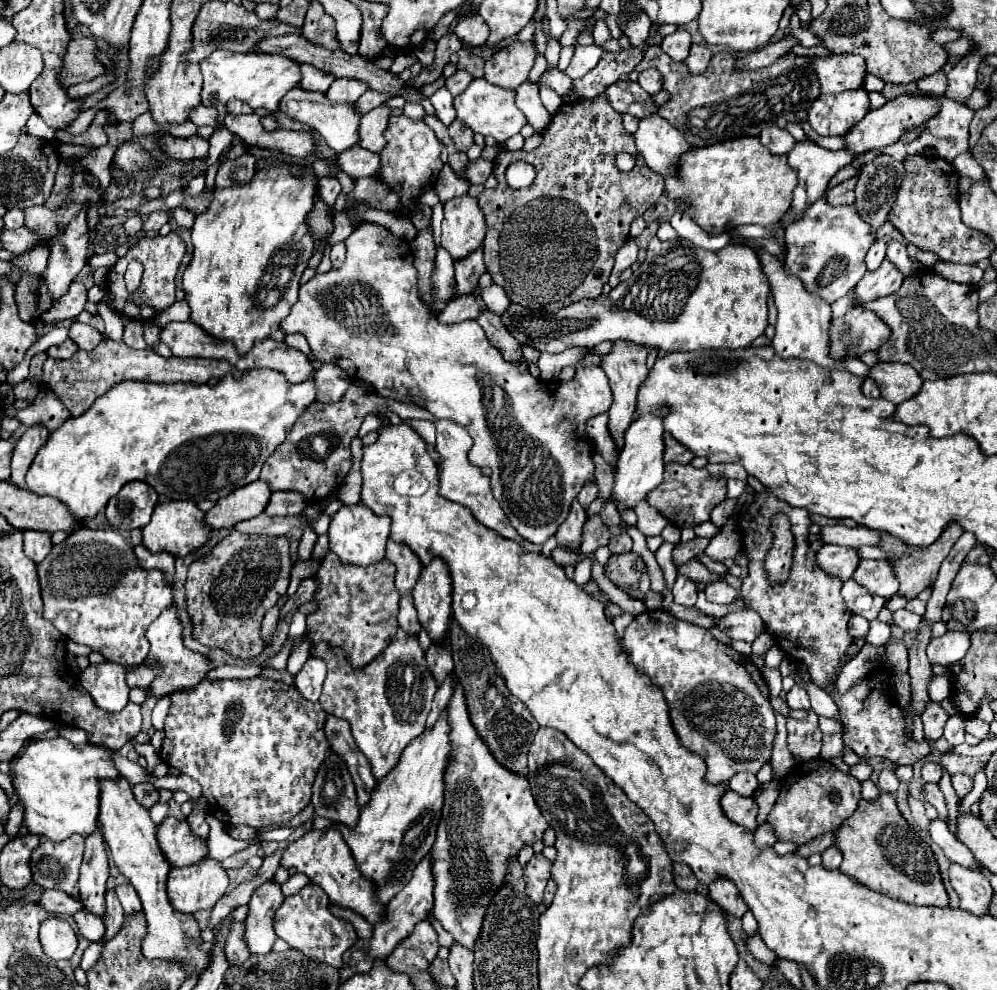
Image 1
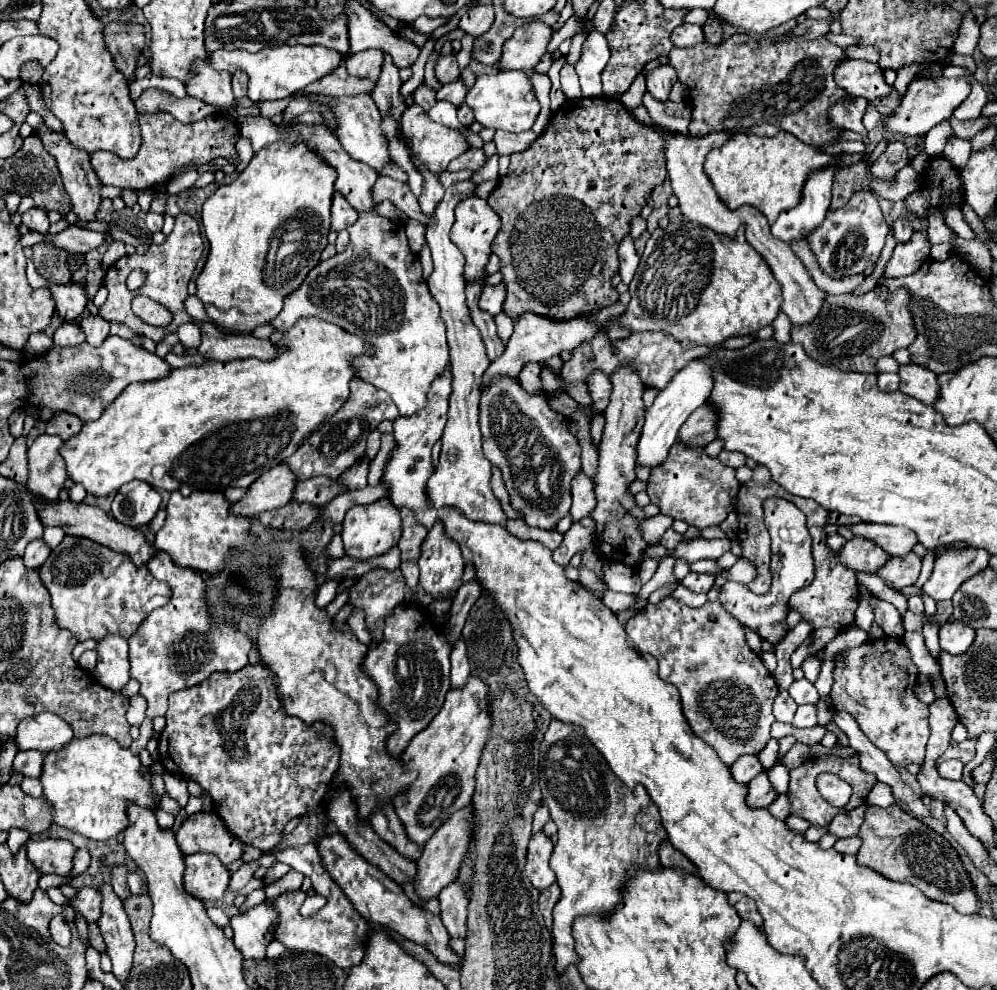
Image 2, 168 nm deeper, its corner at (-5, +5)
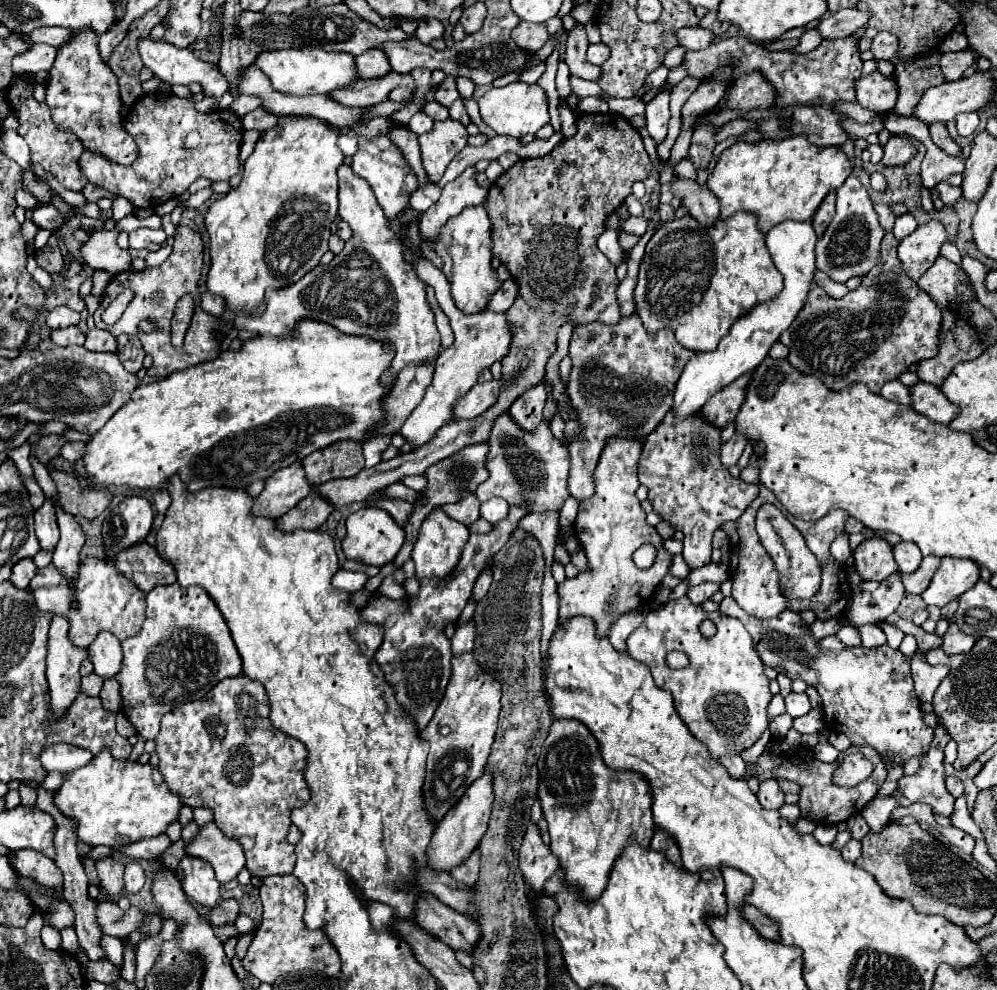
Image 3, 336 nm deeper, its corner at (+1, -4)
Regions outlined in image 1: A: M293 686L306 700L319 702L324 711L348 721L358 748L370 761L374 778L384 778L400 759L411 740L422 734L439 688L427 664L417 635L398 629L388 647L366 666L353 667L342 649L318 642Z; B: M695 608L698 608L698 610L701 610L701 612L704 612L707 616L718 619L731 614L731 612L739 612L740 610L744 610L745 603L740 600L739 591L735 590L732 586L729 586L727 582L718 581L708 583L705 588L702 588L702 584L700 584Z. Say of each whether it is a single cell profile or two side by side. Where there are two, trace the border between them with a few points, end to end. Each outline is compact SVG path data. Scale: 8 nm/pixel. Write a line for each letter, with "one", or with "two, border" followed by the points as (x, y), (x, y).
A: two, border (311, 655), (319, 658), (326, 666), (326, 674), (322, 682), (319, 701)
B: two, border (704, 588), (703, 594), (709, 601), (719, 604), (733, 604), (739, 600)

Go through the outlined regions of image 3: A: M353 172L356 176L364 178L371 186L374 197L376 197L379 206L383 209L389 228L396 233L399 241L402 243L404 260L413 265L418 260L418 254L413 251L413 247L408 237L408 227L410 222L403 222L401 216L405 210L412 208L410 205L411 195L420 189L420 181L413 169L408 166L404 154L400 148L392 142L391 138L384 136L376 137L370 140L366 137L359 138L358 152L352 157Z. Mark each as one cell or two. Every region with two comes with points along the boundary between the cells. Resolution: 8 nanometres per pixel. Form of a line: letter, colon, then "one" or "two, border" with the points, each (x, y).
A: one

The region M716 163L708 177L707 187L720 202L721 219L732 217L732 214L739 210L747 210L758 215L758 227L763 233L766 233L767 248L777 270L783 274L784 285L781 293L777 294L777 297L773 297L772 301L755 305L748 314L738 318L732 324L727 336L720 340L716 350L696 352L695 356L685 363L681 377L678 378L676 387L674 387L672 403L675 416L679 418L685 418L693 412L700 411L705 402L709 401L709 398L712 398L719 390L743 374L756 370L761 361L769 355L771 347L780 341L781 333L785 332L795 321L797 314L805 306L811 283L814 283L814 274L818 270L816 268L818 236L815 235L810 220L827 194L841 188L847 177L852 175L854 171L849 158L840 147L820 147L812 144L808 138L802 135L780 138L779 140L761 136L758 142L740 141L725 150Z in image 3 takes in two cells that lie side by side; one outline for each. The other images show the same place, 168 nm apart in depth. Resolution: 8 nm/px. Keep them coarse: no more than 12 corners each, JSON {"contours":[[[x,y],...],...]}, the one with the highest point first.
{"contours":[[[761,136],[707,187],[721,219],[810,221],[854,171],[840,147]],[[784,221],[766,245],[783,289],[696,352],[674,387],[685,418],[756,370],[814,283],[811,221]]]}

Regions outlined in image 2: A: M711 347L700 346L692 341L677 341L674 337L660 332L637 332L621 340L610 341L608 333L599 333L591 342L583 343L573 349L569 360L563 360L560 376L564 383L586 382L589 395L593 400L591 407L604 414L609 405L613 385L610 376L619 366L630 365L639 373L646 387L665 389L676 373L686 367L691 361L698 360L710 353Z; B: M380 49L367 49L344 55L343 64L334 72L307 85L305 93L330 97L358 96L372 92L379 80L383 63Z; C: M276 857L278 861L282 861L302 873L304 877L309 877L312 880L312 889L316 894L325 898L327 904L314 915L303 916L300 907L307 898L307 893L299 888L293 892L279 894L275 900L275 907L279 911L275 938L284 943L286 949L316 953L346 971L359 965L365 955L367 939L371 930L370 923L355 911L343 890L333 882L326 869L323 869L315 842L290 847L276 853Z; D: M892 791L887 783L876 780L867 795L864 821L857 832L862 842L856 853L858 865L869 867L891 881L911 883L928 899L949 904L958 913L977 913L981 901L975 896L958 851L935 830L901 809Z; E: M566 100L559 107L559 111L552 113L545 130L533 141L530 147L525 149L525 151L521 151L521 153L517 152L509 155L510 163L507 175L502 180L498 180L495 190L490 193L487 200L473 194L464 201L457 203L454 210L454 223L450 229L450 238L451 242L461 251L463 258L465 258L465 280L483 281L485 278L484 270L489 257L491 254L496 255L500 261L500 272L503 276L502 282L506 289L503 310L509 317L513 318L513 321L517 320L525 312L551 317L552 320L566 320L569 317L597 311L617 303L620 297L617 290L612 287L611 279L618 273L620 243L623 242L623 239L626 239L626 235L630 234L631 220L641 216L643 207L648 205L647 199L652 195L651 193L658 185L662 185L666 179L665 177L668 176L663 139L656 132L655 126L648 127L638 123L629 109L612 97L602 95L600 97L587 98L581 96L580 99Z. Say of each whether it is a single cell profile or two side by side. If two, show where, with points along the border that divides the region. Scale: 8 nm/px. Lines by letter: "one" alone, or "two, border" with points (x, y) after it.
A: two, border (609, 376), (599, 368), (596, 368), (587, 377), (586, 381)
B: two, border (343, 62), (346, 71), (351, 75), (367, 77), (375, 82)
C: one
D: two, border (866, 804), (873, 804), (882, 808), (895, 804)
E: two, border (487, 200), (486, 202), (495, 211), (500, 221), (500, 226), (490, 244), (492, 253)

